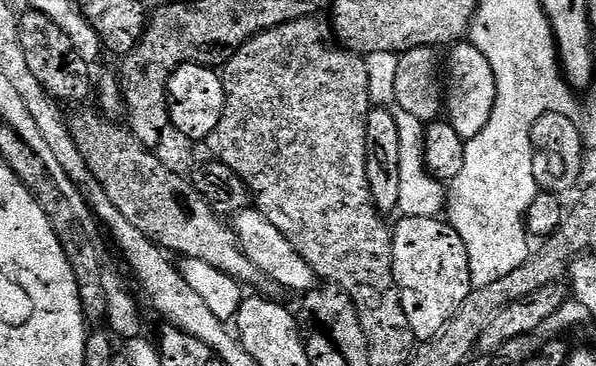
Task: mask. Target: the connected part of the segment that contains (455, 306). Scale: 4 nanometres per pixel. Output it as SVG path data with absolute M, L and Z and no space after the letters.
M401 217L398 218L393 232L393 268L398 279L401 279L402 290L405 290L405 300L401 307L406 310L407 321L417 341L433 339L449 324L449 318L459 309L459 305L474 286L469 272L469 257L467 249L461 240L461 234L457 232L444 218L436 217Z

